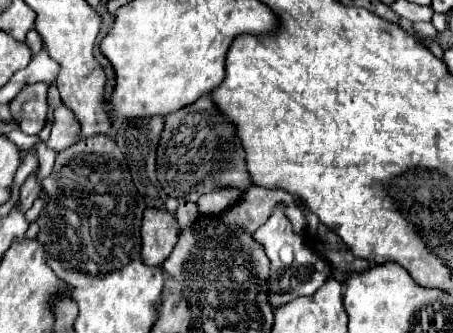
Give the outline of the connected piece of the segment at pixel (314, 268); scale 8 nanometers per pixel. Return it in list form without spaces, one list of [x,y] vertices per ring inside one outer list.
[[[277,208],[271,214],[271,220],[267,220],[267,224],[255,232],[255,240],[263,244],[265,254],[271,262],[267,302],[273,310],[289,304],[299,296],[311,296],[331,276],[331,264],[323,260],[323,256],[313,252],[313,248],[303,236],[295,236],[295,232],[291,230],[291,222]]]

